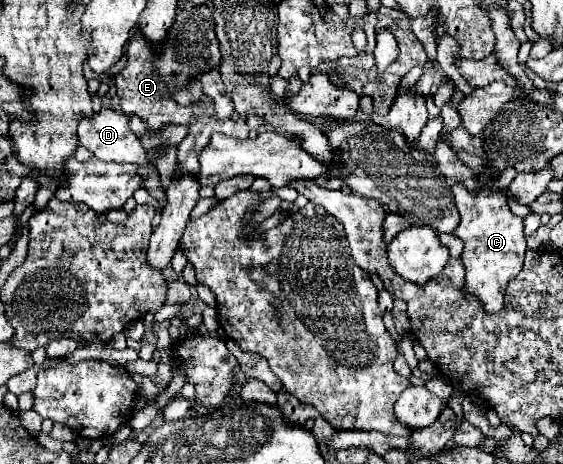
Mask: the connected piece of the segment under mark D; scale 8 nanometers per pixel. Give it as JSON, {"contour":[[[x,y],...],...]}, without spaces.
{"contour":[[[103,110],[99,114],[95,114],[93,118],[85,118],[81,120],[79,126],[79,146],[85,146],[87,150],[91,150],[99,160],[111,160],[111,162],[129,162],[137,166],[137,172],[141,174],[141,178],[145,178],[145,182],[141,184],[141,188],[145,188],[149,192],[149,196],[153,196],[157,200],[157,210],[163,210],[167,206],[167,196],[163,192],[161,180],[159,180],[159,172],[153,164],[149,164],[145,150],[141,146],[139,136],[129,128],[129,118],[121,112],[111,112],[111,110]]]}

